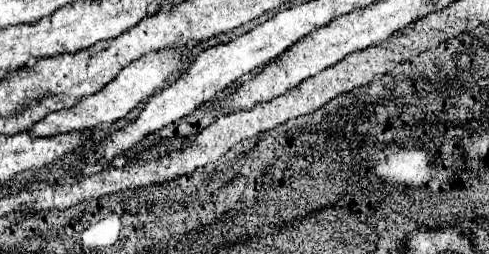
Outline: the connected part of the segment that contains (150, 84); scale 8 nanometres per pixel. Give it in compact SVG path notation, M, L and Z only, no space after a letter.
M176 47L176 49L162 49L162 53L150 53L148 57L140 57L138 61L128 65L122 73L118 73L118 77L110 81L104 89L82 97L82 101L78 101L70 109L60 109L60 111L46 115L42 121L34 123L28 129L28 133L32 137L52 137L52 135L70 133L70 131L96 129L102 123L114 123L126 117L140 101L148 99L154 91L162 89L176 69L182 69L182 55L186 55L186 49Z

